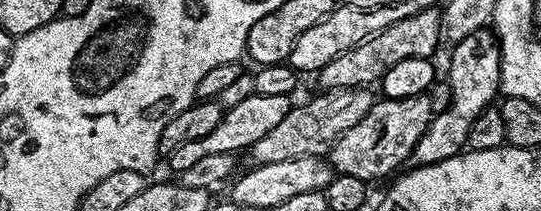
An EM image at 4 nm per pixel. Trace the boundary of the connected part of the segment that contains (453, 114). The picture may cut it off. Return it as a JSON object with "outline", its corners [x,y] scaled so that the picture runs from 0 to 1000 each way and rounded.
{"outline":[[[887,147],[863,166],[856,190],[843,199],[835,227],[837,256],[830,270],[830,422],[837,436],[837,464],[832,469],[830,502],[817,536],[815,521],[802,531],[789,621],[782,621],[774,678],[767,678],[762,758],[771,782],[819,773],[819,754],[834,754],[854,720],[867,682],[871,583],[878,573],[895,517],[902,517],[913,493],[911,455],[921,455],[922,441],[926,393],[926,237],[909,152]]]}

